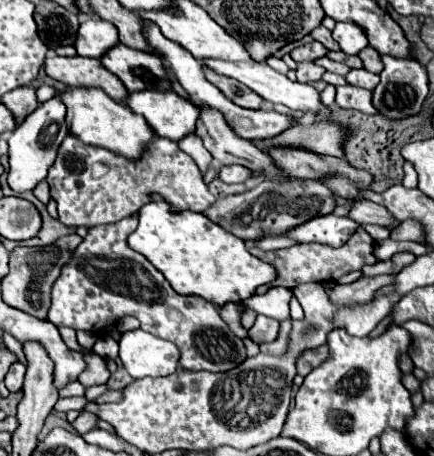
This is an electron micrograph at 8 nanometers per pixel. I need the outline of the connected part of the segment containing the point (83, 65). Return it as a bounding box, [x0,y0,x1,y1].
[43,57,127,101]

